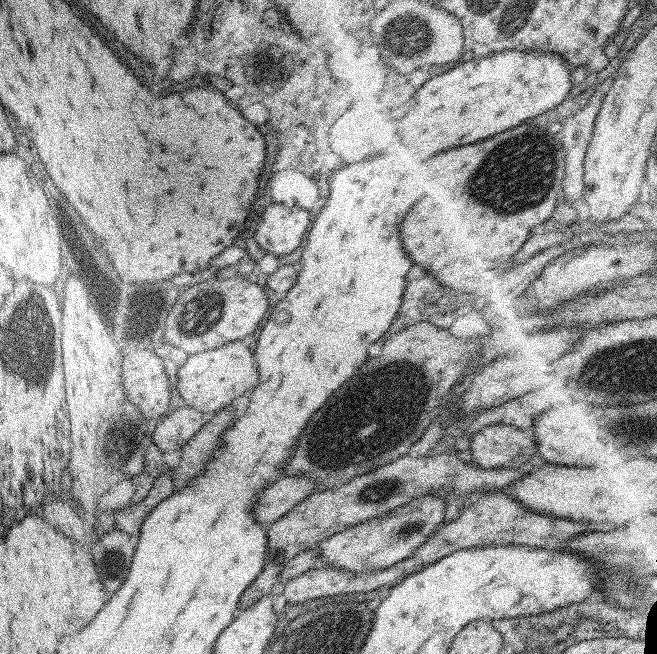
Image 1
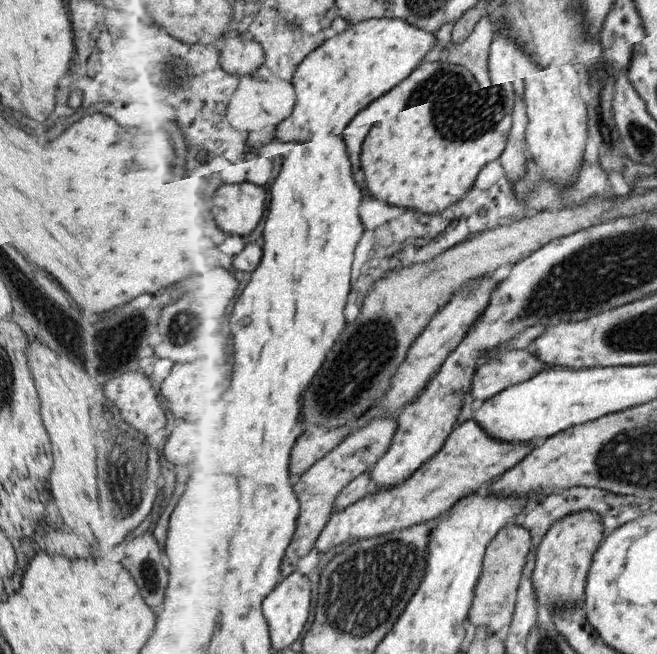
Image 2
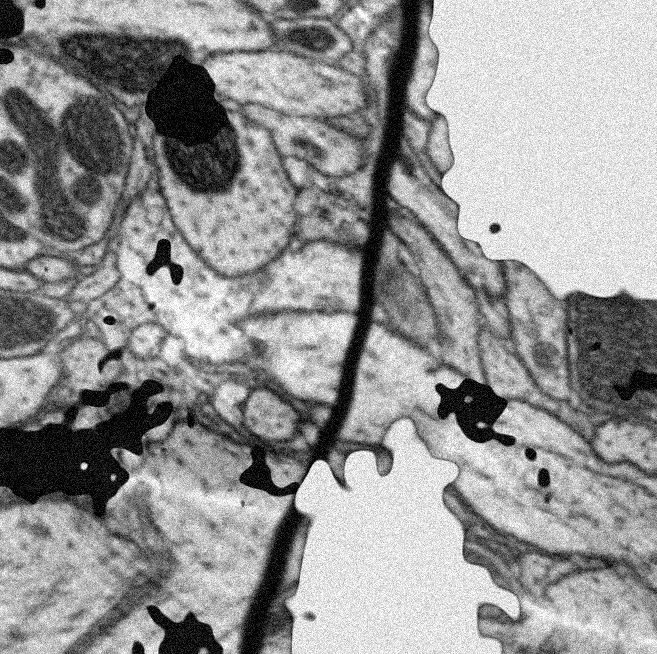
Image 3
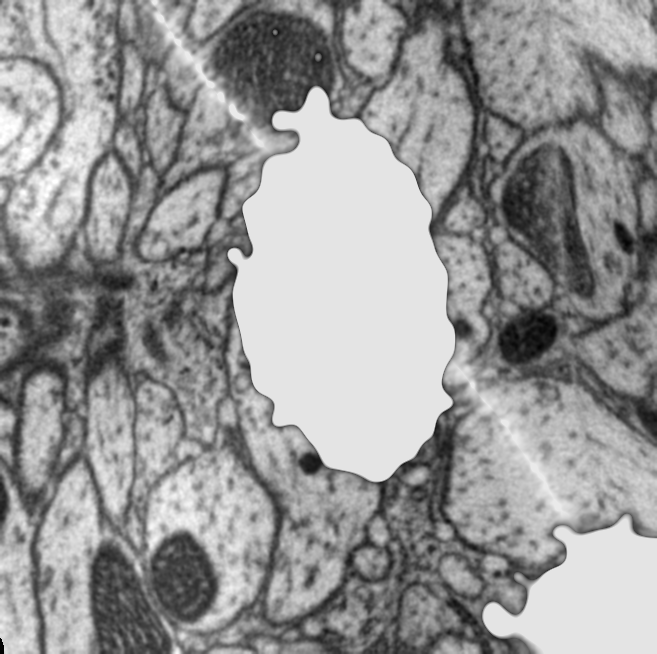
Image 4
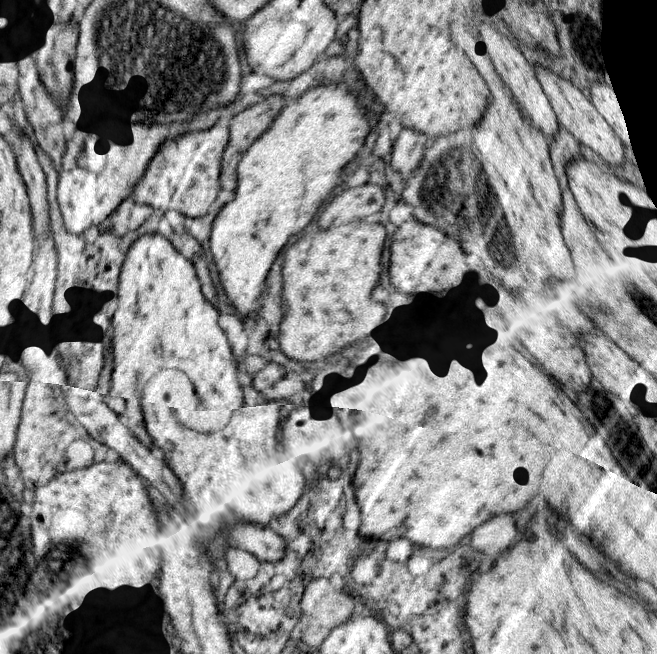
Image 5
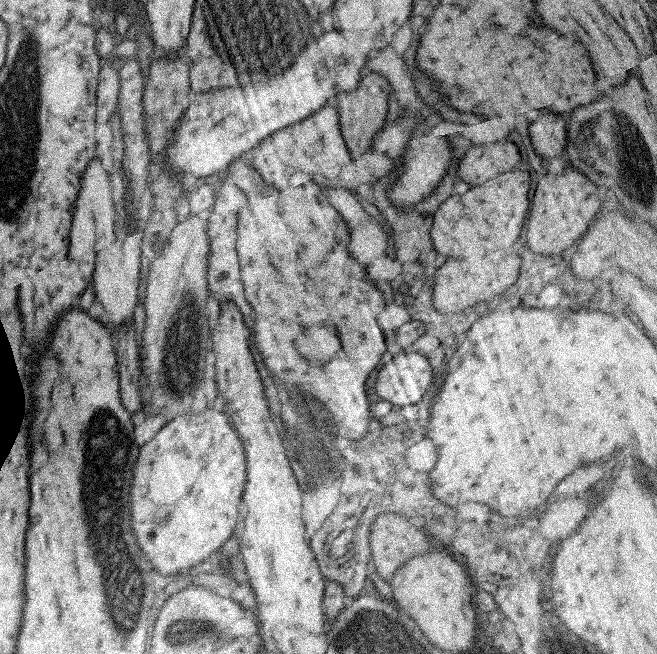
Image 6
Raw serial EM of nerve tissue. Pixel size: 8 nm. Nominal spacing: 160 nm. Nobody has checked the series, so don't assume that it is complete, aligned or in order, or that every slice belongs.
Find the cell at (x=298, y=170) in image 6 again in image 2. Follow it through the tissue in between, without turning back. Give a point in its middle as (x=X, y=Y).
(x=470, y=457)

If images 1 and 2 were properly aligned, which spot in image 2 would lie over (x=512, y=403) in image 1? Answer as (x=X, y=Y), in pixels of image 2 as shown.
(x=489, y=320)

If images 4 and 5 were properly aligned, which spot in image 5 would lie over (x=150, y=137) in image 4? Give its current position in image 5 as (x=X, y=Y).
(x=30, y=81)

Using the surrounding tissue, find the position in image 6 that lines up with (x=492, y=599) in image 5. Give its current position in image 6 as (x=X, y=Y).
(x=586, y=566)

